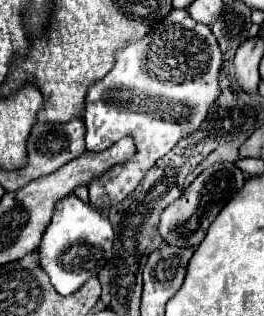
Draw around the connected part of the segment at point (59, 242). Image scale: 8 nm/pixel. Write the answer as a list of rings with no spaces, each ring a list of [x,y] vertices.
[[[75,194],[63,198],[51,218],[51,224],[41,240],[41,268],[49,274],[55,290],[63,296],[75,294],[89,278],[97,276],[99,270],[111,260],[113,248],[113,226],[95,208],[81,202]]]

